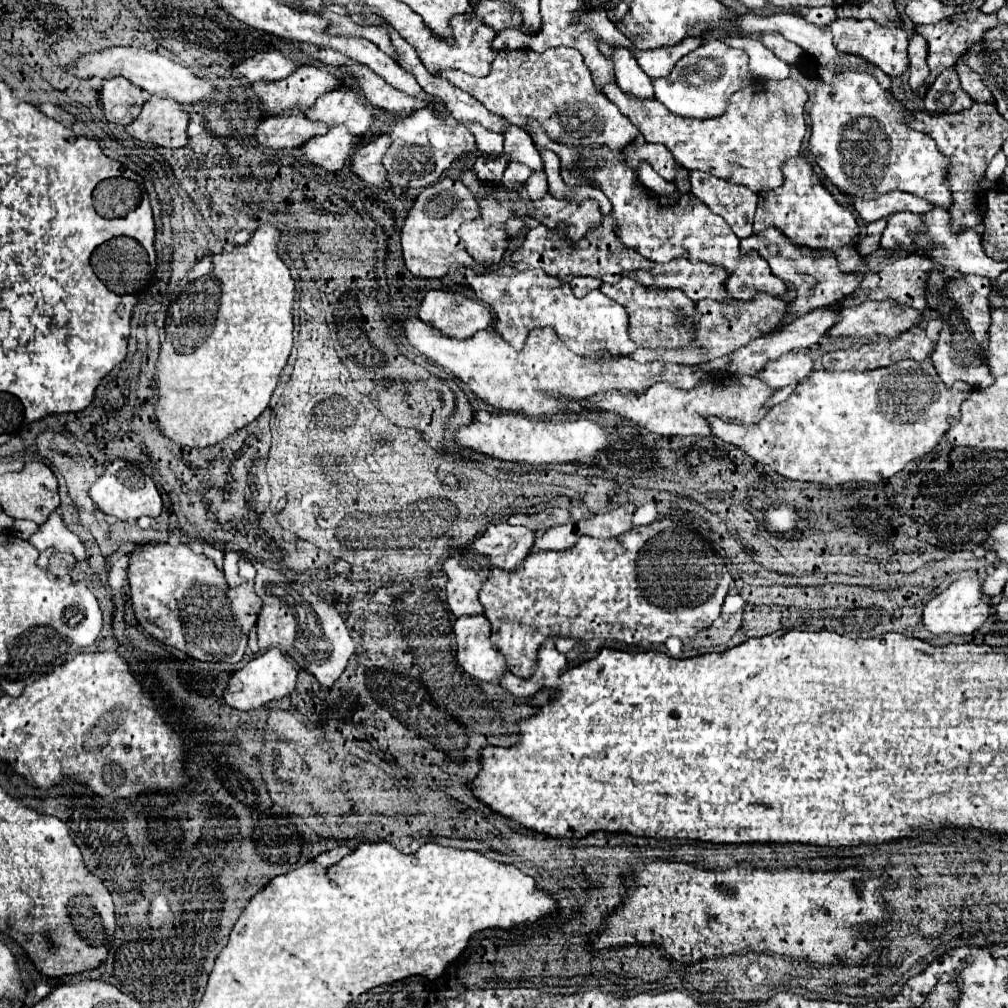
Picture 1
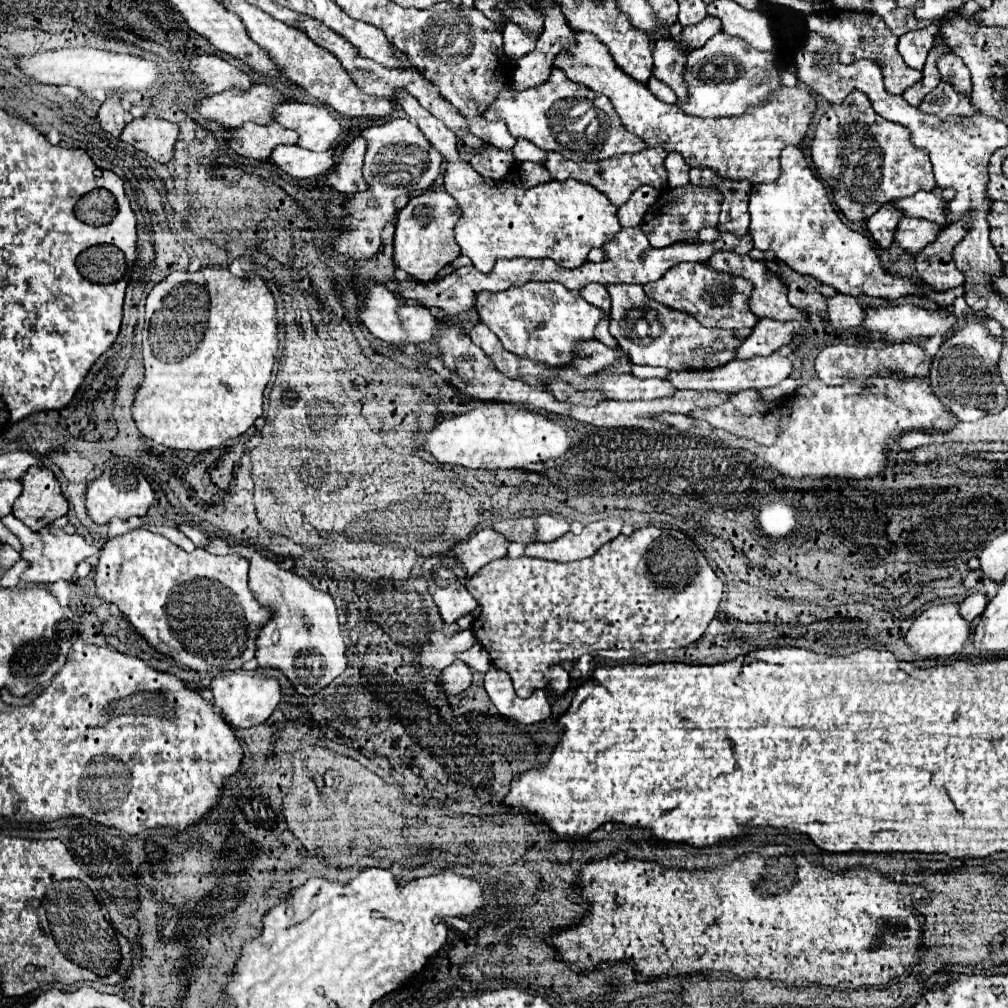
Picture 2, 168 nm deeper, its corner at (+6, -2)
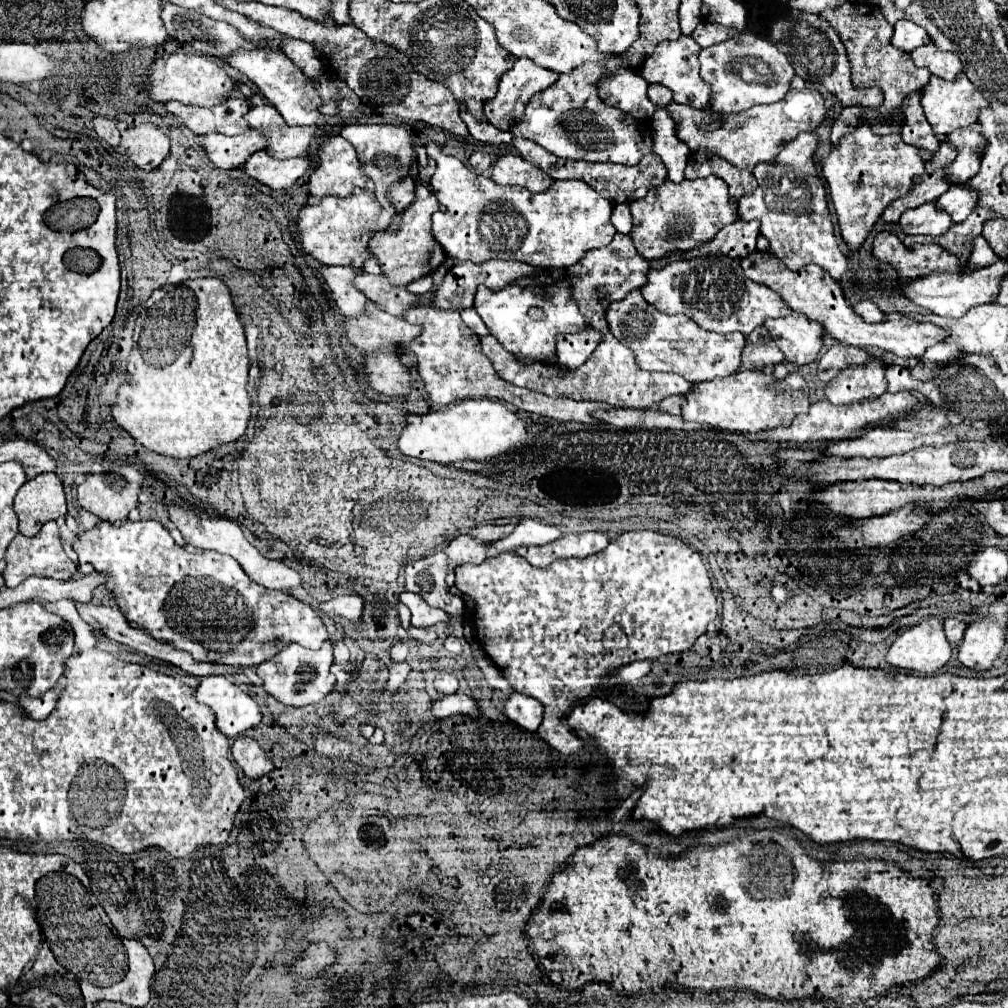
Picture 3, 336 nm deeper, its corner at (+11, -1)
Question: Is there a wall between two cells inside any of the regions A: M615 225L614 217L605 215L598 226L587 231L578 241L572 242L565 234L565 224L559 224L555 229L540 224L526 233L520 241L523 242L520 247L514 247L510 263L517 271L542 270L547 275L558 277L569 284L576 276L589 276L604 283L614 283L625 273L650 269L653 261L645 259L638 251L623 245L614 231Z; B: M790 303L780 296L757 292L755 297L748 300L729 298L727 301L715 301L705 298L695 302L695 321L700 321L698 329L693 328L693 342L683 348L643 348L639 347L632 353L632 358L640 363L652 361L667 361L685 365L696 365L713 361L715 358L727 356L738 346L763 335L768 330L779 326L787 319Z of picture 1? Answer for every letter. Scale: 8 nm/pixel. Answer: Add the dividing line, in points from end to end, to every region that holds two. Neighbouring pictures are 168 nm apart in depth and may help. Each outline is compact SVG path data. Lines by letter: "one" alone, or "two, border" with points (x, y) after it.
A: one
B: one

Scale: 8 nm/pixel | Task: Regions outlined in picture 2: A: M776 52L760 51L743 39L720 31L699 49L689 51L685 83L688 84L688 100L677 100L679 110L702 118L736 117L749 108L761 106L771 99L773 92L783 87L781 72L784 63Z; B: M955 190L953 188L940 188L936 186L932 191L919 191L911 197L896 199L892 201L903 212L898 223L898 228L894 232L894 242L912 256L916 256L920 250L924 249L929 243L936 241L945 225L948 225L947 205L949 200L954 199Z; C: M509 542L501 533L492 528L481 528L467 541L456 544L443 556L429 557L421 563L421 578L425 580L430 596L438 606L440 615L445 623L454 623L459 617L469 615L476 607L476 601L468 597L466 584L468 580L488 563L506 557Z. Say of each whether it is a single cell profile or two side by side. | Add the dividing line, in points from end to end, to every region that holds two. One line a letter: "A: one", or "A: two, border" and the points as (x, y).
A: one
B: two, border (903, 216), (918, 216), (936, 222), (942, 227)
C: one

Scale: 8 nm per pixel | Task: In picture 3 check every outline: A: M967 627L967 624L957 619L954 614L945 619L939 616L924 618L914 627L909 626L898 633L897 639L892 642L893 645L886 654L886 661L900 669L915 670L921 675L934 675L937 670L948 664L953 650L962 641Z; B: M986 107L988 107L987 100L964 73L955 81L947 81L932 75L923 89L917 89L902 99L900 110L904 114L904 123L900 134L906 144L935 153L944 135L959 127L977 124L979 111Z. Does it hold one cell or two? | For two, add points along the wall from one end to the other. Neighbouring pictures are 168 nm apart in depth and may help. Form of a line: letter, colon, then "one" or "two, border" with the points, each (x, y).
A: two, border (944, 619), (944, 634), (955, 646)
B: two, border (922, 89), (919, 100), (920, 105), (932, 131), (940, 140)

